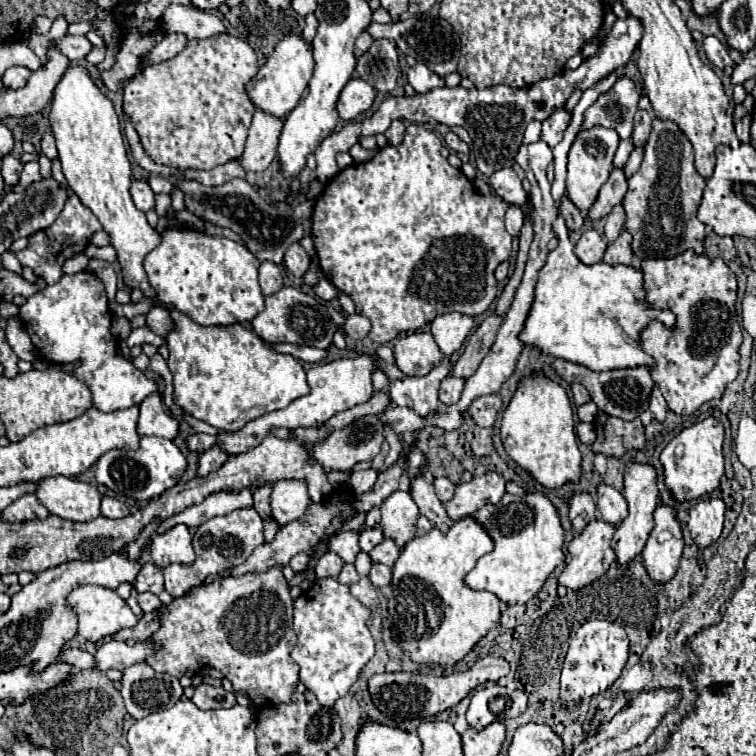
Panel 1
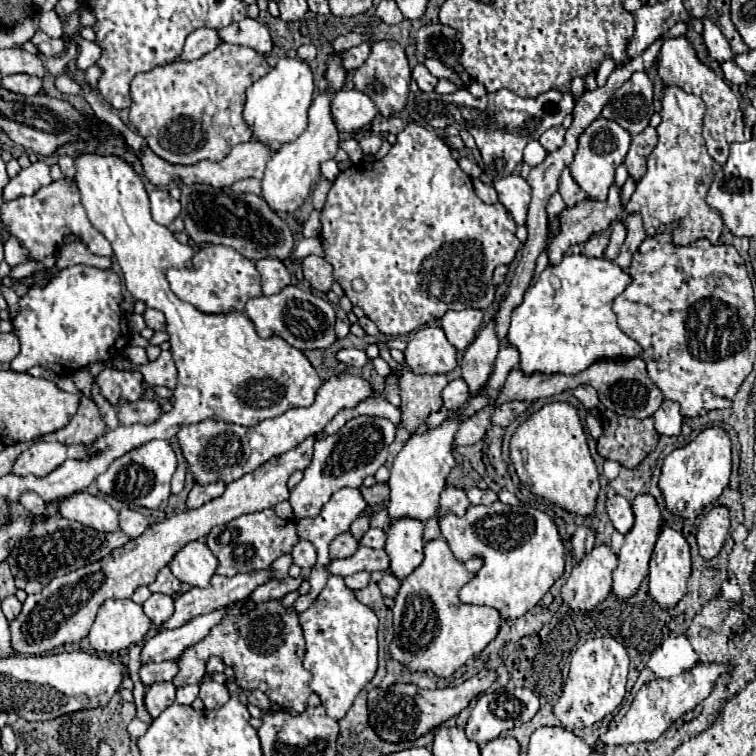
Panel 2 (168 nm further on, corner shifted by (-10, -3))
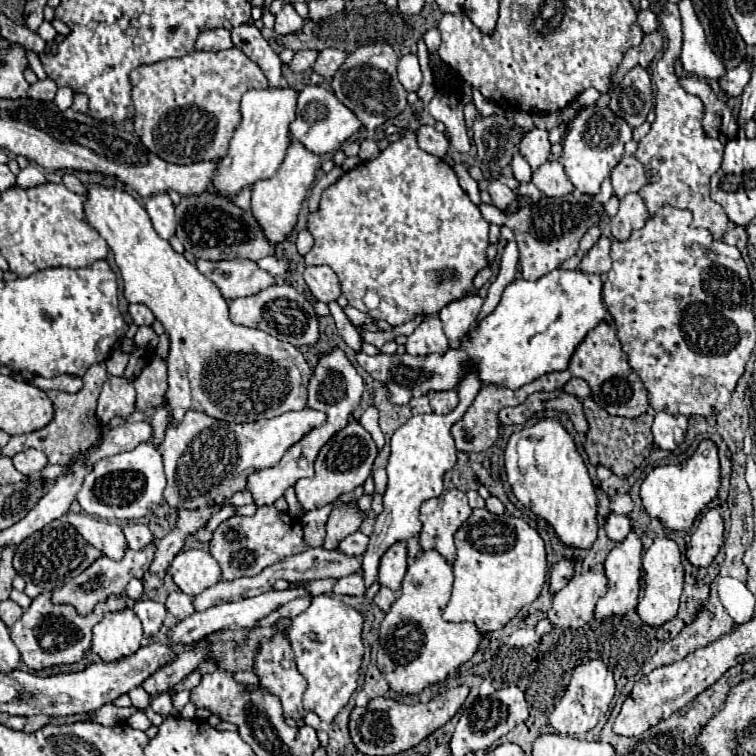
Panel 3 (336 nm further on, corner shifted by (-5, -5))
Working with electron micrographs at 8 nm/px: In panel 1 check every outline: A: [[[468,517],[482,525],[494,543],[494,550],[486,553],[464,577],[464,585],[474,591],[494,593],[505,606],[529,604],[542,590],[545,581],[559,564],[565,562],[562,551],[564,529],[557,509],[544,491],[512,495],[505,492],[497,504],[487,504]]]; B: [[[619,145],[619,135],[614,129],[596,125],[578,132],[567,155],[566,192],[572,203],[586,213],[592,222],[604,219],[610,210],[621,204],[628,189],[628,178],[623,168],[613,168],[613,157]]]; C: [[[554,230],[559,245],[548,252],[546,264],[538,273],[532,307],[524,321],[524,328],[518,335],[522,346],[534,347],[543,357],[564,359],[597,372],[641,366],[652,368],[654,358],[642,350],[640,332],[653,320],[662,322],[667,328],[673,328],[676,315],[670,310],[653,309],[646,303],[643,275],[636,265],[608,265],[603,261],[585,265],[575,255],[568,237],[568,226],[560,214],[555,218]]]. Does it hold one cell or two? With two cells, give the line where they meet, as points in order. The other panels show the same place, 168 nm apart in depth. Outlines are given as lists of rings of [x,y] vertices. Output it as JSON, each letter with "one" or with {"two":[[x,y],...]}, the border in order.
{"A":"one","B":{"two":[[613,168],[599,188],[597,196],[586,213]]},"C":"one"}

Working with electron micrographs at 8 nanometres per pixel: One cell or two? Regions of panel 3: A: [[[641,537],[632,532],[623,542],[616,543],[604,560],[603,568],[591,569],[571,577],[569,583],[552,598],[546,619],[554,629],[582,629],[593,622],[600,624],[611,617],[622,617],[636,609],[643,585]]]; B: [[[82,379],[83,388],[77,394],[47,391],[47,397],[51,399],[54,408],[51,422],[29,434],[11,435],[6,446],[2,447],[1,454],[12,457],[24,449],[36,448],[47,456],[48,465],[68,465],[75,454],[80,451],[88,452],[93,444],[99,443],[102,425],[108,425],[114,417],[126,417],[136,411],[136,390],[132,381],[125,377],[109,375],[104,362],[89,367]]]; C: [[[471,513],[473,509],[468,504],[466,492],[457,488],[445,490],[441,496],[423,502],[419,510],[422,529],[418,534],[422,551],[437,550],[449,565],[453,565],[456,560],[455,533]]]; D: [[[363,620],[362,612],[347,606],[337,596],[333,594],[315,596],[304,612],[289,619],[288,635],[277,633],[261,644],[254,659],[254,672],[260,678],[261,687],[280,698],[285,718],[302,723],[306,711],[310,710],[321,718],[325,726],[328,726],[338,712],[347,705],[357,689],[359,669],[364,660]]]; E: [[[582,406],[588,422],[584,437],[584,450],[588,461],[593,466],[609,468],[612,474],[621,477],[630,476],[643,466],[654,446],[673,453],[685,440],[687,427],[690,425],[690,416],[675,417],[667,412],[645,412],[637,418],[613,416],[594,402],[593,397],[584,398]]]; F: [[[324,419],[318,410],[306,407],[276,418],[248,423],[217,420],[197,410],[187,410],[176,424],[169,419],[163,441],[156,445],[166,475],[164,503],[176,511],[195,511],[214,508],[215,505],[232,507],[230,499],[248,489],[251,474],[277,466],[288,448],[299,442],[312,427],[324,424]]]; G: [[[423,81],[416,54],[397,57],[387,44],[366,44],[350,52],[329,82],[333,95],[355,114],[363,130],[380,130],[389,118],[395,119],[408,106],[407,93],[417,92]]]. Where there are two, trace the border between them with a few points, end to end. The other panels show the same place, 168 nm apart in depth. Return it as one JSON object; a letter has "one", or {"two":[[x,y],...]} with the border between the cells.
{"A":{"two":[[603,568],[606,591],[594,605],[594,621]]},"B":{"two":[[109,375],[100,389],[95,406],[96,418],[102,424]]},"C":"one","D":{"two":[[288,635],[296,668],[307,684],[301,701],[305,711]]},"E":{"two":[[653,413],[650,430],[654,445]]},"F":"one","G":{"two":[[399,58],[395,68],[396,75],[398,81],[407,92]]}}

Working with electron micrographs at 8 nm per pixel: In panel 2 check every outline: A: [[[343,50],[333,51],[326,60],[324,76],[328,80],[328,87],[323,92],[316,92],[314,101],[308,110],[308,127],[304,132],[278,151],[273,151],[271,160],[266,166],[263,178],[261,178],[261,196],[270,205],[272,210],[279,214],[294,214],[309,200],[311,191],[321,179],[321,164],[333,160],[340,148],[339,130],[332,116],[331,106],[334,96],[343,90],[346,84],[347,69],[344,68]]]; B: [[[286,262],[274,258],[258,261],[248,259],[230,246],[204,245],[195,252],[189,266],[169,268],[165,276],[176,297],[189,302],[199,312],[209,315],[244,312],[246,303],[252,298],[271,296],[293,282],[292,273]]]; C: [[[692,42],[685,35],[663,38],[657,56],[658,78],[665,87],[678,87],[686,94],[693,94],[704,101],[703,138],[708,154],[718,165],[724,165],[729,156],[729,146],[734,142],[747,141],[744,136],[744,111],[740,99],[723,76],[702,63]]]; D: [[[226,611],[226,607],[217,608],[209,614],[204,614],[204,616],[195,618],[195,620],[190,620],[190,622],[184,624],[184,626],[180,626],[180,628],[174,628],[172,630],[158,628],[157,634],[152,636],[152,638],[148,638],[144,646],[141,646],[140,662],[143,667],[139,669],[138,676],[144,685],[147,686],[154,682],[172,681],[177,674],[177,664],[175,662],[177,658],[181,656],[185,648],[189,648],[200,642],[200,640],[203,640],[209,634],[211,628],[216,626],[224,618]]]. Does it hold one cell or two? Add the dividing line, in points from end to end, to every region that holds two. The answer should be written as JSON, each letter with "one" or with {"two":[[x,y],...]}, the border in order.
{"A":"one","B":{"two":[[255,261],[255,267],[261,277],[263,294]]},"C":"one","D":{"two":[[175,660],[167,659],[143,665]]}}

